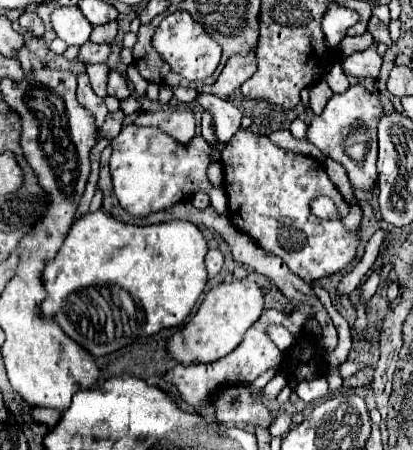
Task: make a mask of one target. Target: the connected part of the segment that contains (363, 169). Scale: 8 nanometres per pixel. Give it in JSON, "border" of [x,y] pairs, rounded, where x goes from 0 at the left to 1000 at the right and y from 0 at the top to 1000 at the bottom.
{"border":[[[877,189],[847,193],[833,211],[809,211],[775,256],[760,256],[746,273],[741,309],[765,322],[789,349],[833,367],[857,420],[901,424],[910,389],[910,273],[925,256],[925,229],[910,211],[891,207]]]}

